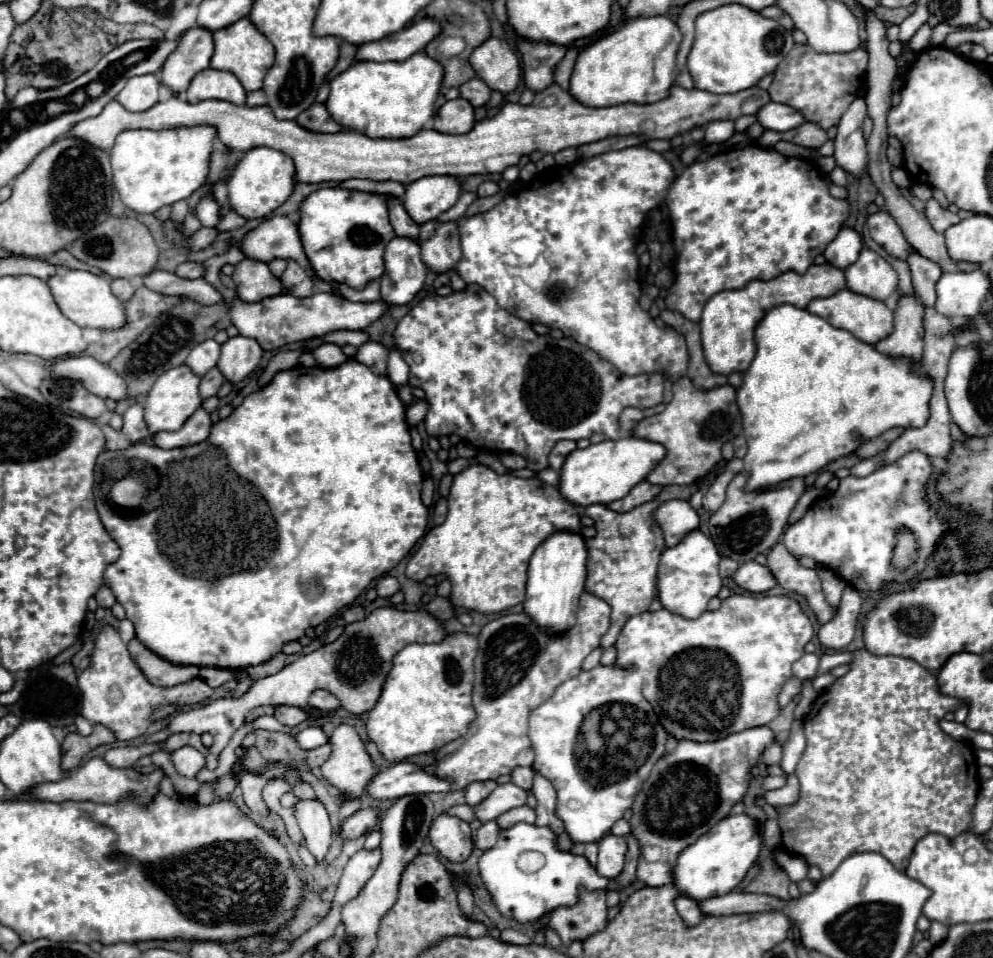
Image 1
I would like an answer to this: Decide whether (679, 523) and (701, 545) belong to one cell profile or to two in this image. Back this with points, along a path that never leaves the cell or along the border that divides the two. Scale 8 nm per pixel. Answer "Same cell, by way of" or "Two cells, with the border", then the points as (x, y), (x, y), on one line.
Two cells, with the border (666, 547), (672, 548), (677, 546), (689, 532), (702, 528)

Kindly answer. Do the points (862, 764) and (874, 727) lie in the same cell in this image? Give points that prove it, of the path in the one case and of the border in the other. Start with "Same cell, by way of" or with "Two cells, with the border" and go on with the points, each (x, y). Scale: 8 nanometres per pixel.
Same cell, by way of (868, 755)

